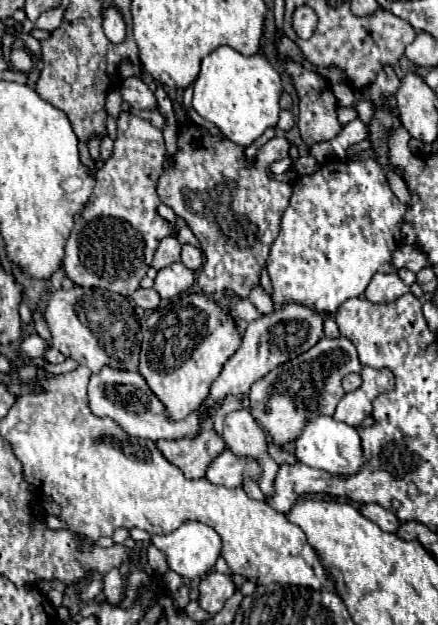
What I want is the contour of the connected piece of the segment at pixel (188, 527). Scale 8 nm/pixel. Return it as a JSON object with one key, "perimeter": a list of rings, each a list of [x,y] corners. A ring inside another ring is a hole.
{"perimeter":[[[185,522],[175,532],[165,535],[150,535],[143,530],[132,528],[130,529],[130,536],[136,542],[147,540],[155,544],[167,556],[169,568],[173,572],[177,572],[179,576],[183,576],[183,578],[201,578],[201,576],[205,576],[209,570],[213,570],[217,558],[221,556],[221,538],[219,538],[219,534],[211,526],[201,524],[201,522]]]}

